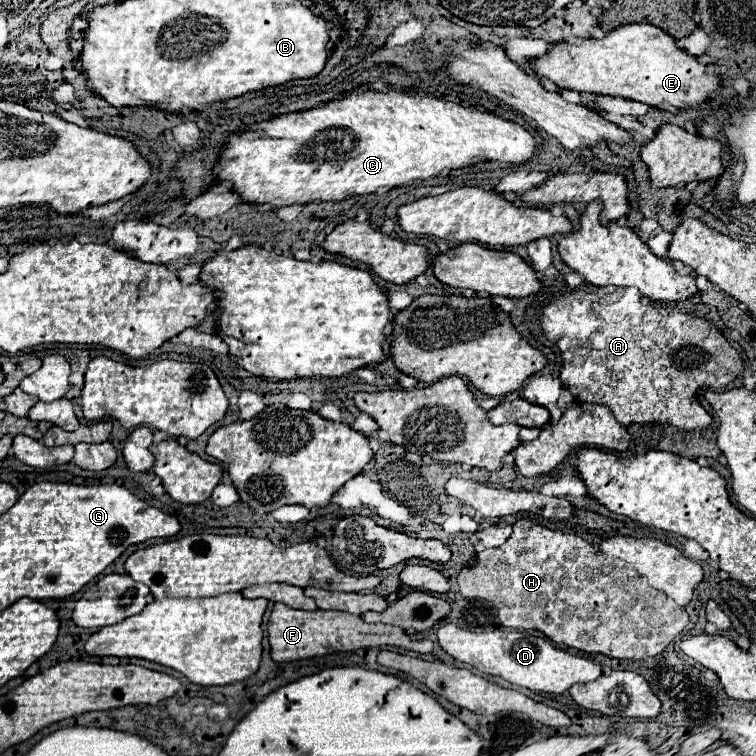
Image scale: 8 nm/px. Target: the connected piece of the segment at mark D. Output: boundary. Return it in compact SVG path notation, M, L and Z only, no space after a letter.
M444 624L438 630L438 644L458 662L466 662L480 670L482 674L500 676L510 684L530 688L534 692L548 692L548 694L562 694L570 686L578 682L592 682L602 674L602 668L594 664L590 658L574 656L566 650L552 646L546 638L518 632L518 630L492 630L492 632L468 632L454 624Z

